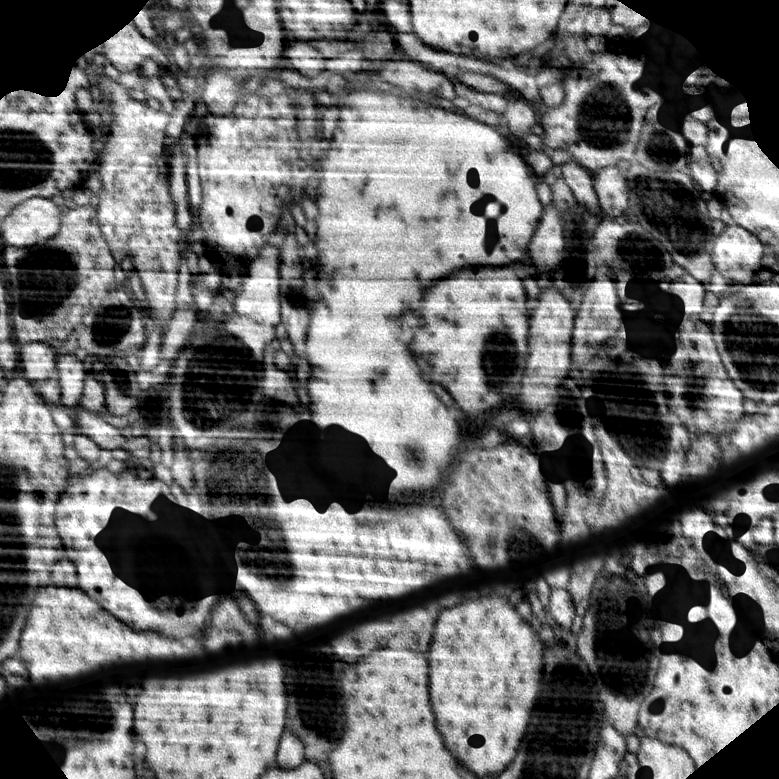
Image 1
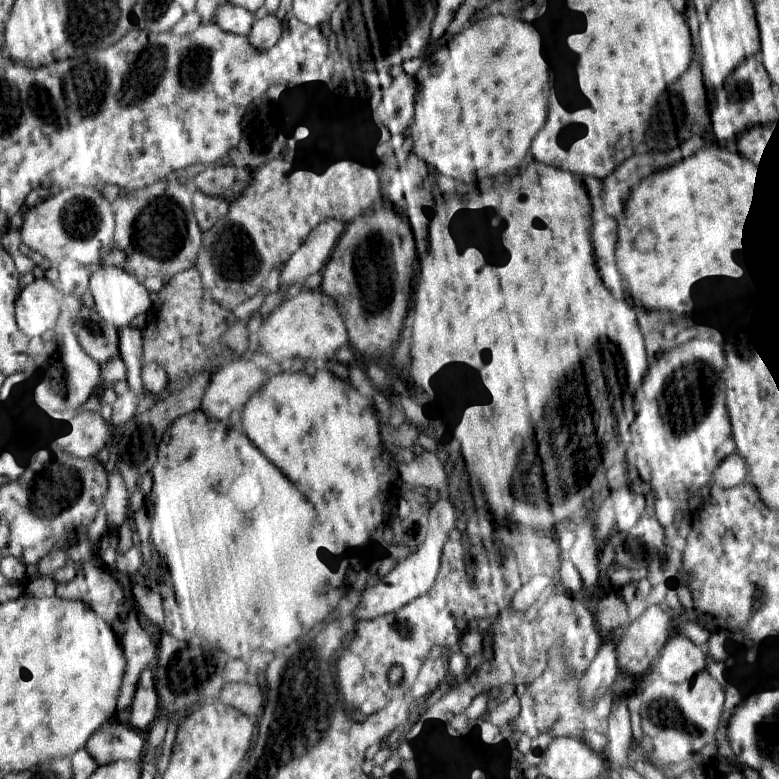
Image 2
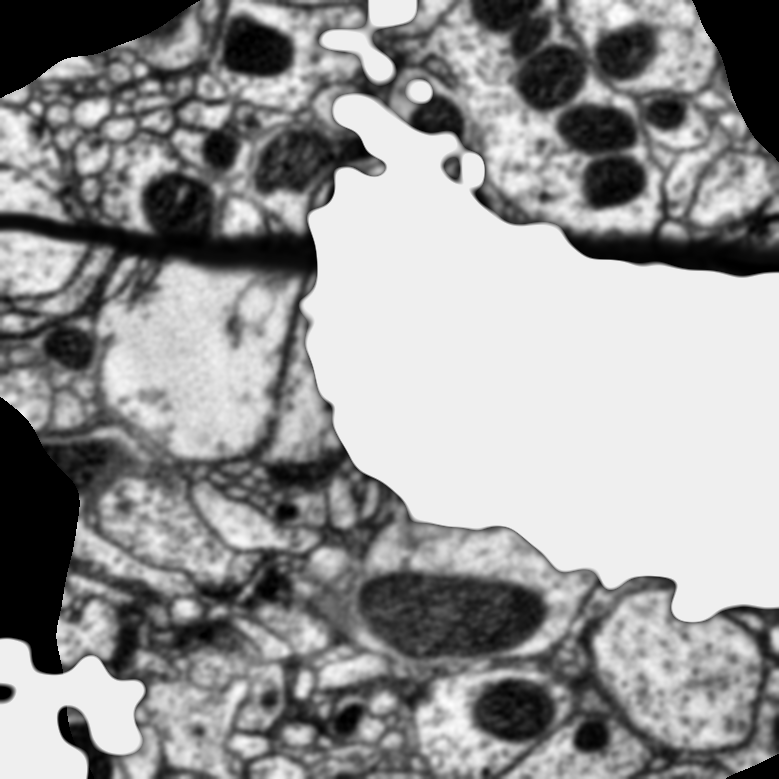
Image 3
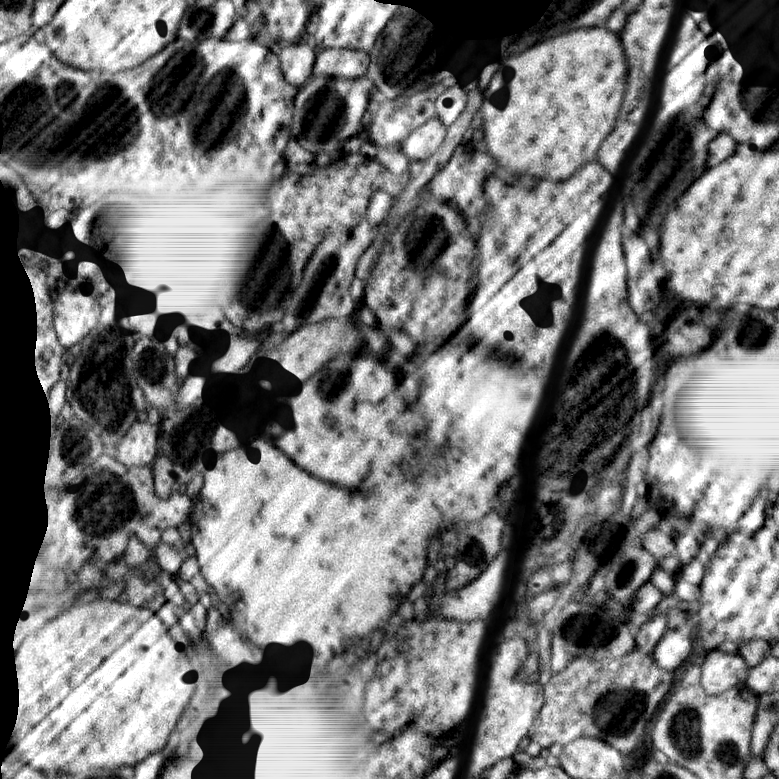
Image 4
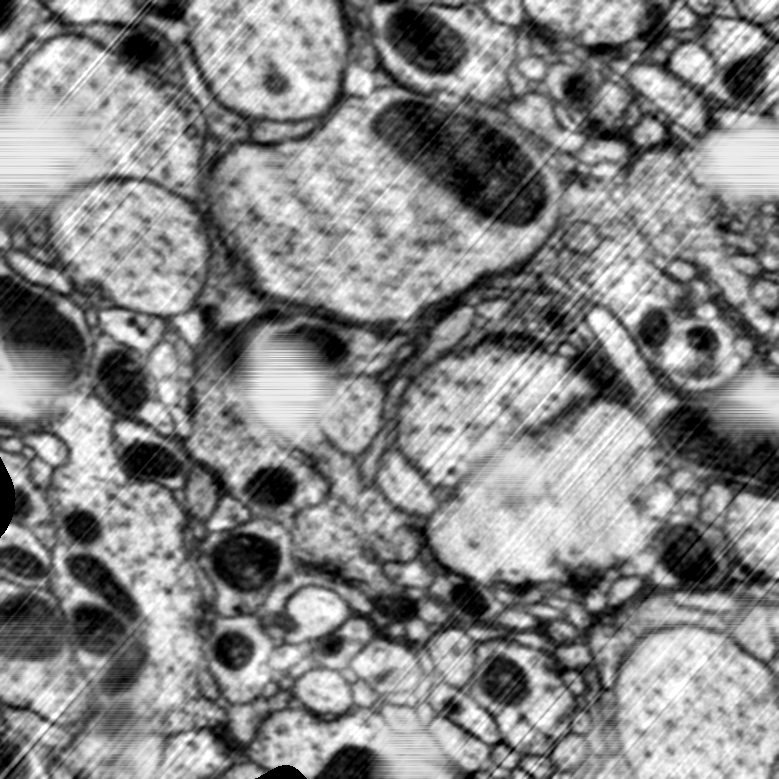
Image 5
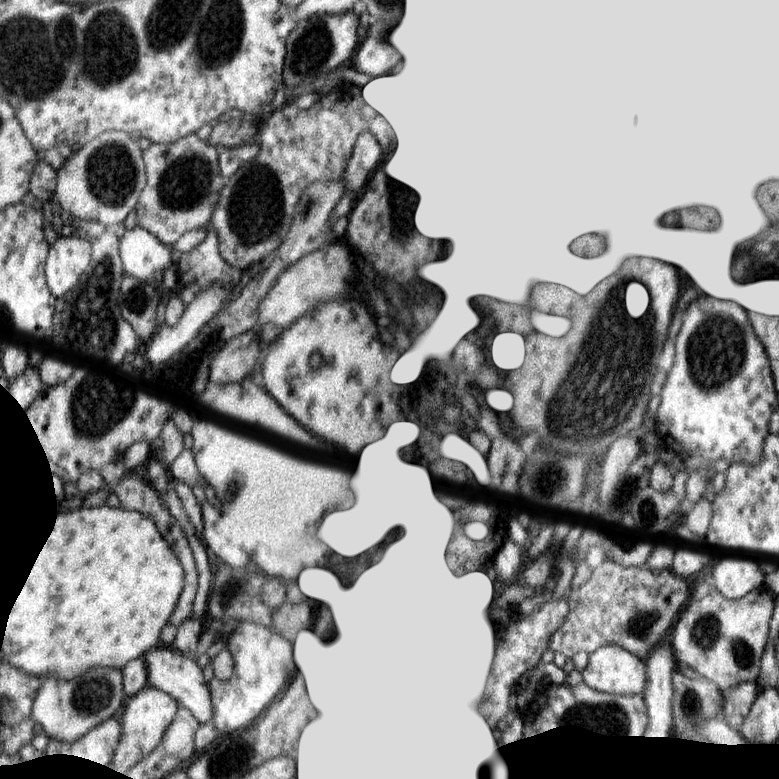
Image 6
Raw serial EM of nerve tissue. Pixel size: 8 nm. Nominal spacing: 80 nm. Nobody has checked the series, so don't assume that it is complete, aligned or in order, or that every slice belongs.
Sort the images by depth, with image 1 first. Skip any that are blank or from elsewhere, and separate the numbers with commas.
1, 4, 6, 3, 2, 5

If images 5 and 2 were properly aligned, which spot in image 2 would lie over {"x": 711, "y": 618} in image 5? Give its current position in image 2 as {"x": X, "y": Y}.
{"x": 125, "y": 696}

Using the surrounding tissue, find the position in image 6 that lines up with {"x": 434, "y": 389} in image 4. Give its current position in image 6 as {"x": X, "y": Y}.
{"x": 409, "y": 321}

